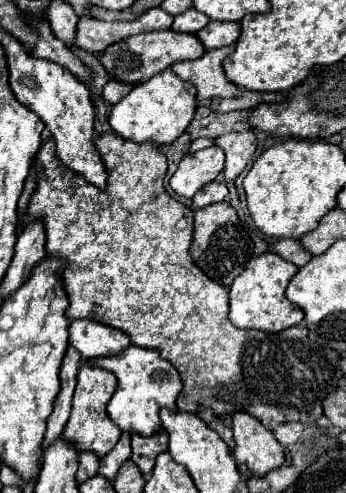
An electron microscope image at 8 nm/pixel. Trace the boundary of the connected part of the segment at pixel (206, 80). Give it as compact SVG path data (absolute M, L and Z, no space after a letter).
M234 46L214 48L206 50L196 60L176 62L170 66L174 74L178 74L182 80L192 82L198 88L198 98L202 104L208 104L210 98L230 98L238 96L238 86L232 84L222 70L222 60L234 52Z

